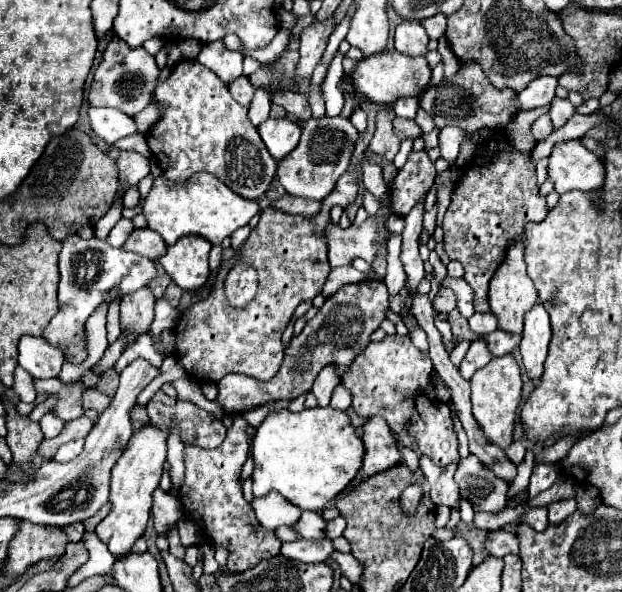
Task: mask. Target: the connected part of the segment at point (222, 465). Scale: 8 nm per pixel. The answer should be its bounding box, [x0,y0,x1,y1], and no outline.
[177,416,281,572]

